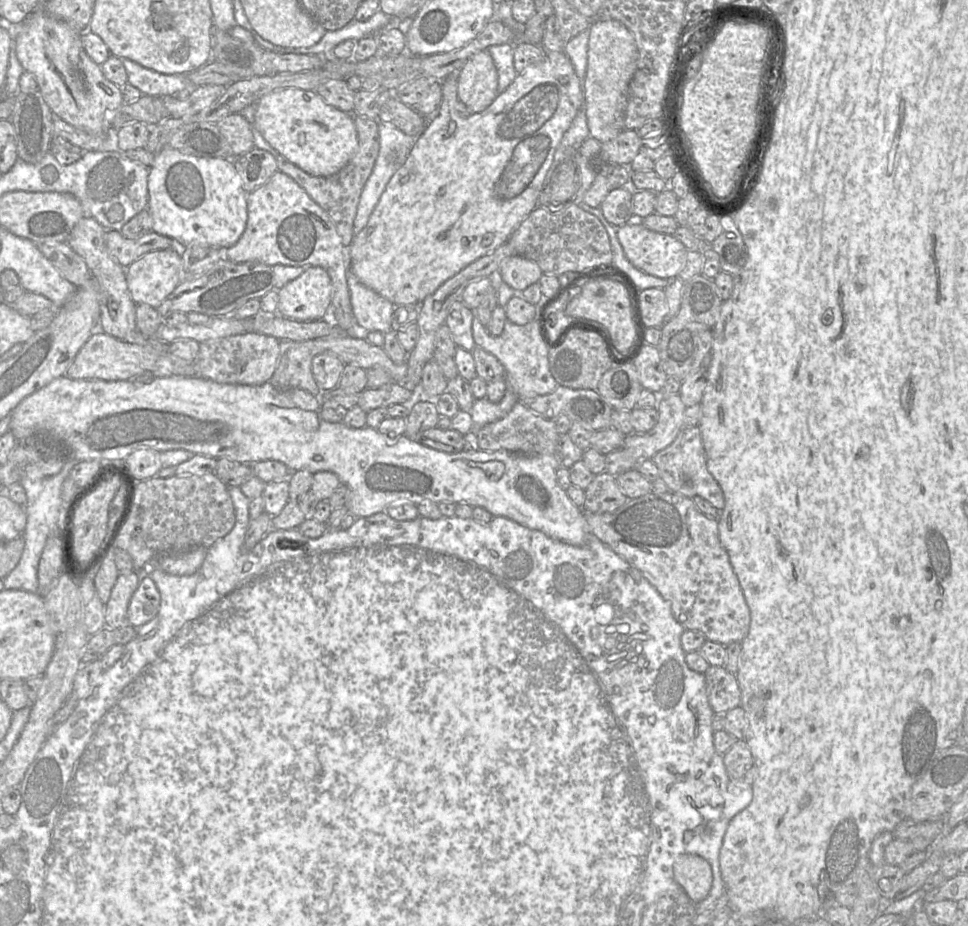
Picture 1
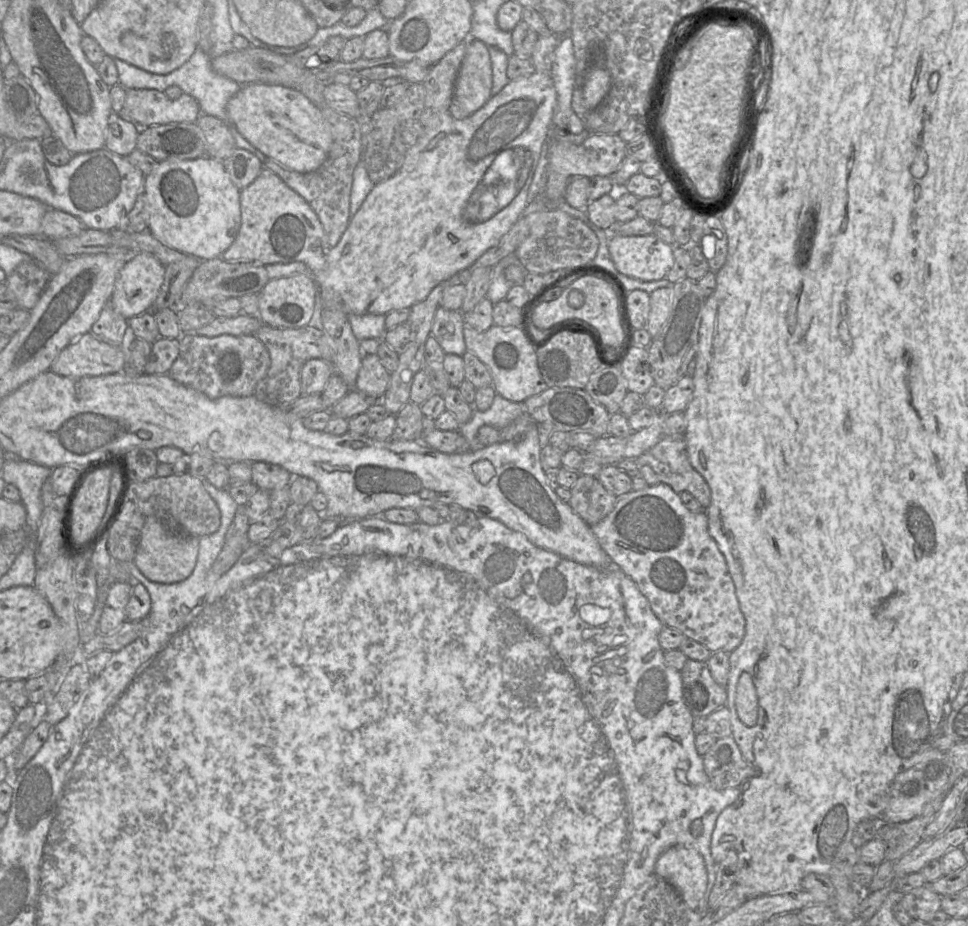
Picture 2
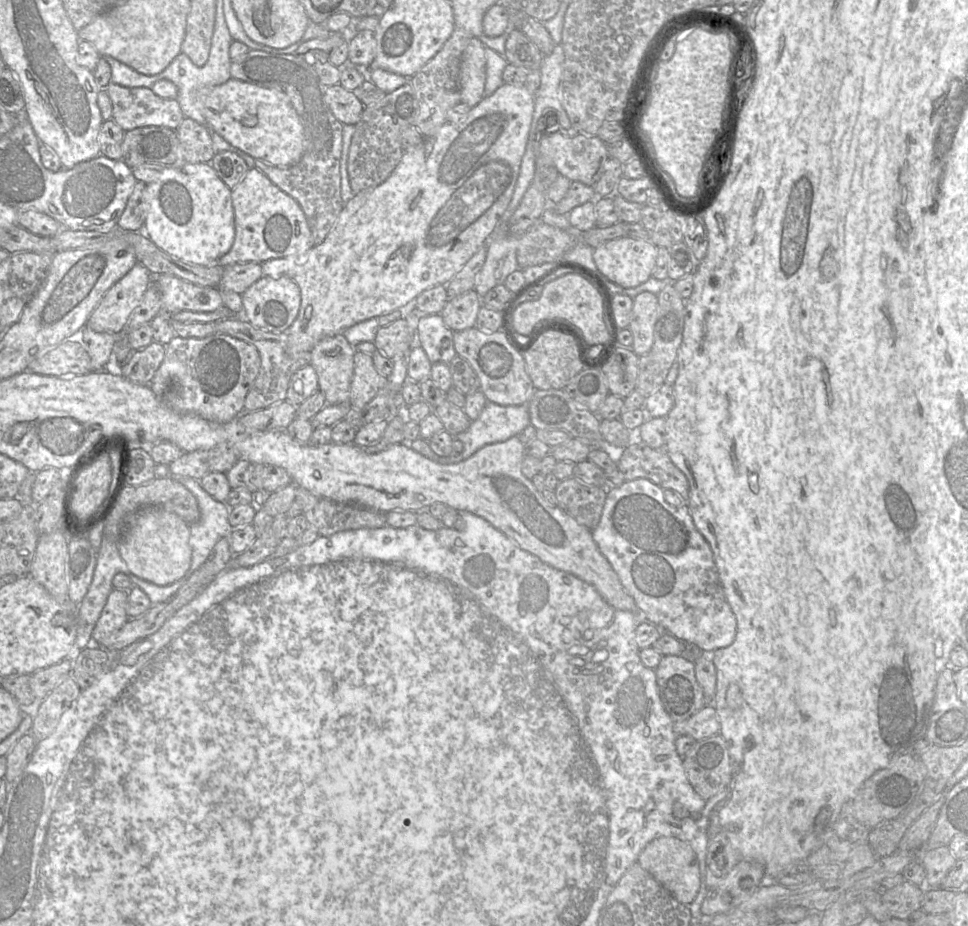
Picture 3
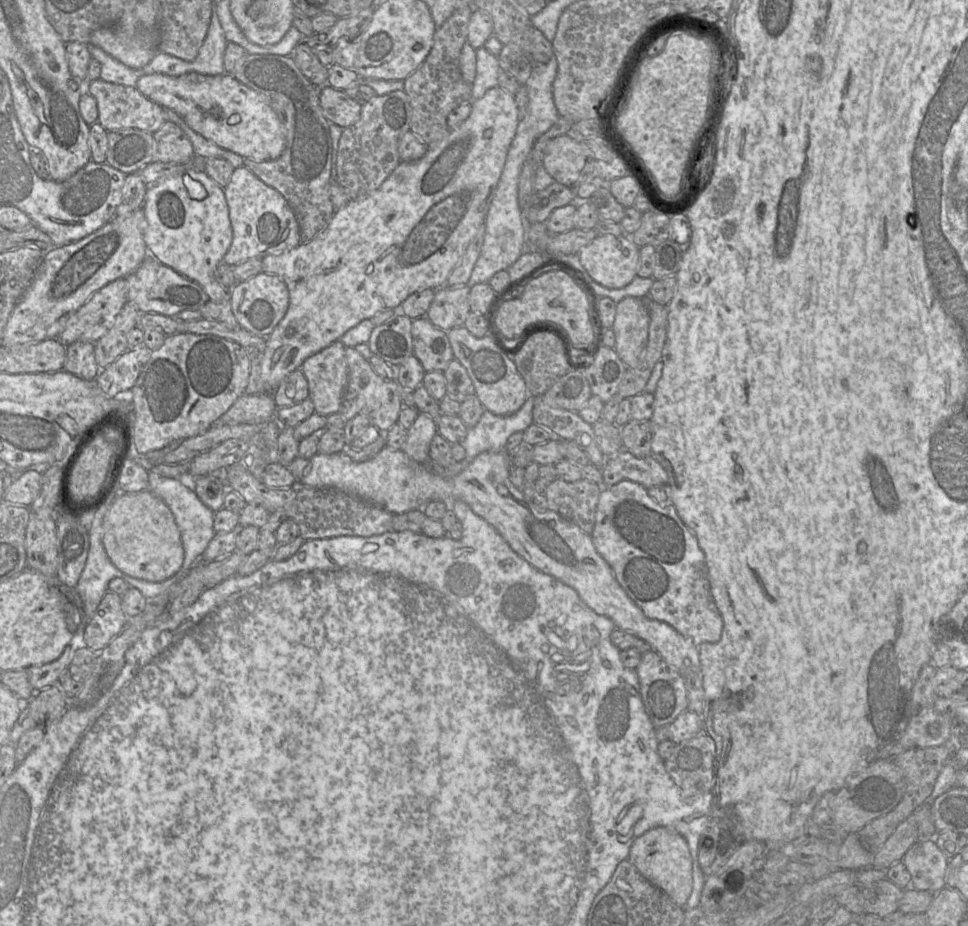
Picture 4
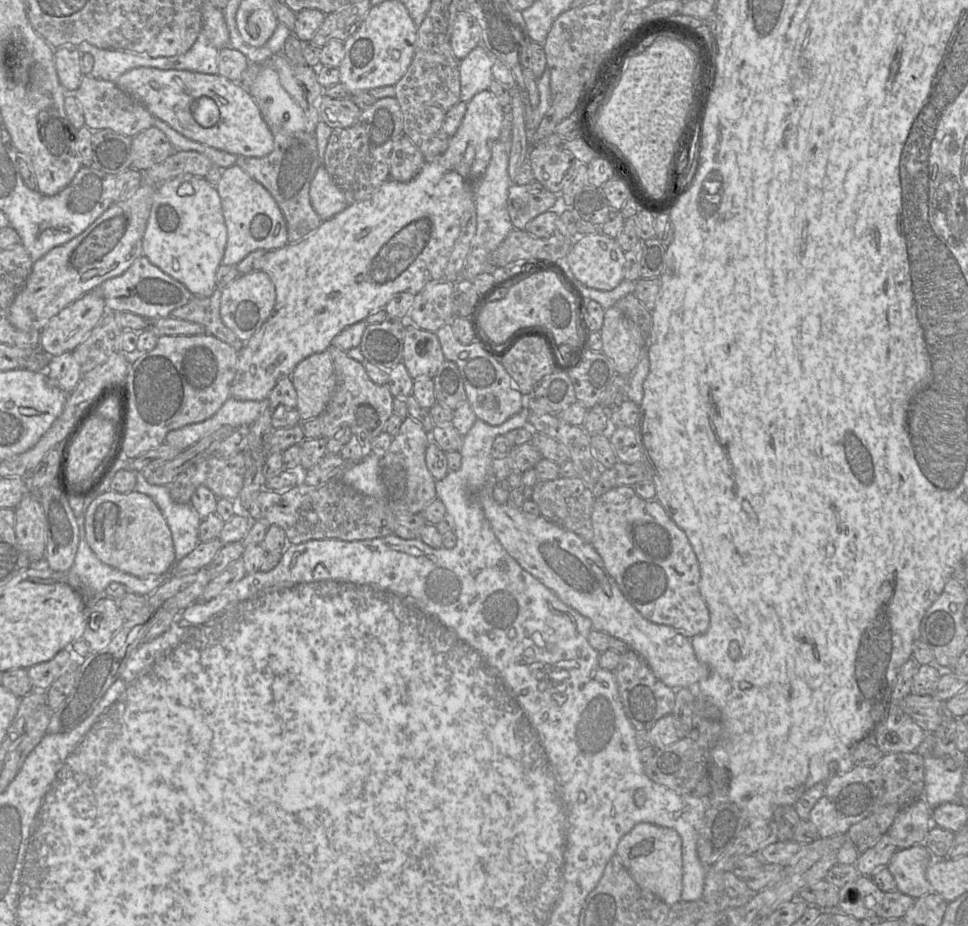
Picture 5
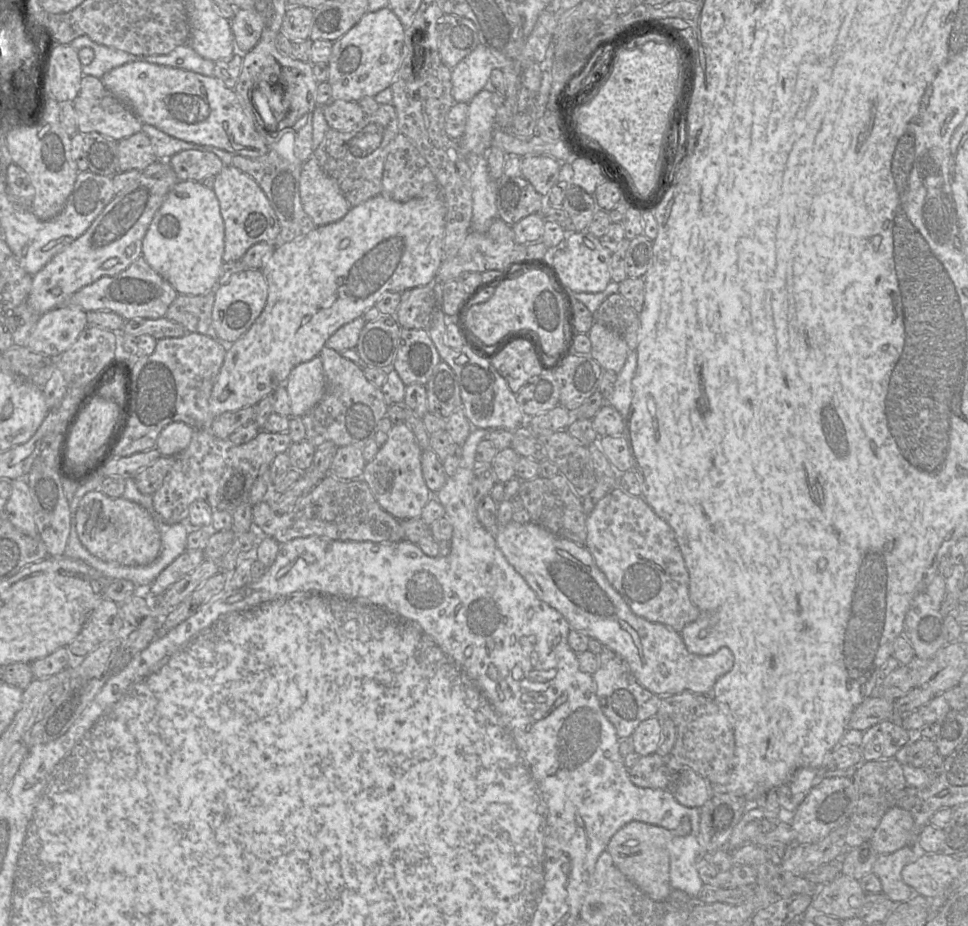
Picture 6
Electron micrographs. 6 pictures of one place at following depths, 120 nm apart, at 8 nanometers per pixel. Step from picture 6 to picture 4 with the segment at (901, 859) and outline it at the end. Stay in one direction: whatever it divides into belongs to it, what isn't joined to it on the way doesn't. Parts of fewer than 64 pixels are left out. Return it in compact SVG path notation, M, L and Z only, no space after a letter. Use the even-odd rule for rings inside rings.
M934 839L915 843L905 853L901 862L911 875L910 888L934 893L946 887L949 860Z

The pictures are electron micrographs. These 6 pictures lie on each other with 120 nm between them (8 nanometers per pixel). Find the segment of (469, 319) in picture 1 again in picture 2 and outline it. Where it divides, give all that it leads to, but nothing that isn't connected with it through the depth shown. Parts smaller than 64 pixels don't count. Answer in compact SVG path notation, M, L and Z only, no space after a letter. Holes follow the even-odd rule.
M439 307L433 319L431 336L438 341L445 354L462 356L467 352L465 327L463 312Z

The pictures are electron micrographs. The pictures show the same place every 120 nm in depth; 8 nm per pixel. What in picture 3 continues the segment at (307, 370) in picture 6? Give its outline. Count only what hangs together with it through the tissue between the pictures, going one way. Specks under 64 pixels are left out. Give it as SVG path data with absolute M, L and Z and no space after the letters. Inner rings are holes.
M343 333L325 337L311 350L310 365L318 376L319 390L323 392L327 405L347 403L350 400L350 387L354 376L354 354L352 346Z

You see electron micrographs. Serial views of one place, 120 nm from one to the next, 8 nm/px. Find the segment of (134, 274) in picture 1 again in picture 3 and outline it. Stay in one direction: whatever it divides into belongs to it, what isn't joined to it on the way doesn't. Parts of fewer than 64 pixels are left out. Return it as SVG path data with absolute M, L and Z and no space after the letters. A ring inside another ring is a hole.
M137 262L103 296L89 316L86 327L96 332L118 333L140 304L153 275Z

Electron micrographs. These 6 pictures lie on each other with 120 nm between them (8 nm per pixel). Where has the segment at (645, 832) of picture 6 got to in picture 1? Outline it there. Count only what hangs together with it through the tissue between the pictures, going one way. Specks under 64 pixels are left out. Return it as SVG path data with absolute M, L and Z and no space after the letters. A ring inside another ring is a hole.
M683 854L676 859L673 869L676 882L696 907L712 887L713 874L709 862L696 854Z

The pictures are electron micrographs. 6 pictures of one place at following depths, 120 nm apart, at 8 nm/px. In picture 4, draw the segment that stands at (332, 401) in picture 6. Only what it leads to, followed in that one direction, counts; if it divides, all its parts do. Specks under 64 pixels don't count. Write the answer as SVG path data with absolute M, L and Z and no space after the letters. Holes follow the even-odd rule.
M346 347L345 357L348 365L349 379L338 413L344 419L354 418L358 414L366 415L372 425L380 431L386 432L398 421L398 416L402 409L402 388L394 379L386 380L380 377L373 370L371 364L355 348Z

